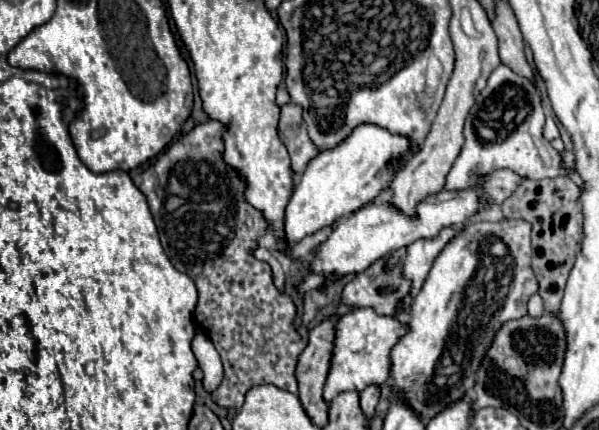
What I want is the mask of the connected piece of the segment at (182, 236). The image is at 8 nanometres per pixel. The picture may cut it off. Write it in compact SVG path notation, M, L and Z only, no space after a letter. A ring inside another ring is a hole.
M206 120L188 134L182 134L176 144L170 144L156 162L142 172L140 190L148 198L166 256L178 272L190 274L198 288L194 322L212 340L222 358L224 380L212 392L212 400L222 408L238 410L244 404L244 394L258 384L274 384L282 390L298 392L294 368L306 340L302 340L294 328L296 306L292 298L274 286L270 266L254 258L254 248L258 246L258 238L266 234L268 220L246 202L246 180L240 172L224 162L224 130L222 122Z

